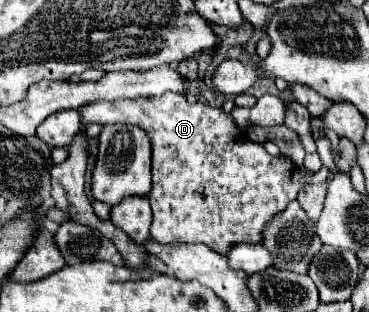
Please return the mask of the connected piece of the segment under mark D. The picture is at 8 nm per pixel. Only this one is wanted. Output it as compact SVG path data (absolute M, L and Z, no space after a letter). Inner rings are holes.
M164 92L158 98L136 98L116 102L92 102L78 110L84 124L136 124L142 126L152 138L152 190L148 194L152 206L152 238L160 244L194 244L202 242L218 254L228 252L232 244L248 242L256 244L262 238L264 224L272 214L284 210L292 202L298 190L304 186L304 178L296 170L294 162L286 156L270 156L262 144L250 142L240 132L230 114L220 106L206 102L188 104L184 94Z

